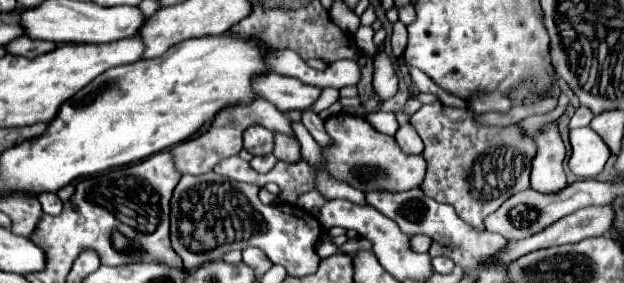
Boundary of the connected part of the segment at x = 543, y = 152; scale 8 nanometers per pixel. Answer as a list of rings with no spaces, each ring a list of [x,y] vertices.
[[[545,123],[535,135],[537,155],[533,157],[531,167],[531,187],[543,193],[555,193],[567,185],[563,161],[565,161],[565,143],[561,139],[557,123]]]

